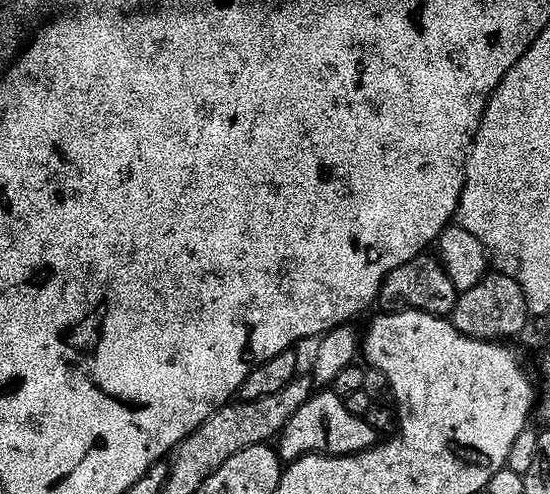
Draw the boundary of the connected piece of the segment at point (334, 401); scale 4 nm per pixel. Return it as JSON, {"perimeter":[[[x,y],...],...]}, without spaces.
{"perimeter":[[[332,391],[315,392],[292,415],[292,419],[282,428],[276,441],[278,456],[283,462],[293,463],[301,457],[355,457],[357,453],[367,453],[379,444],[380,434],[368,425],[364,417],[357,417],[348,411],[345,400]]]}

